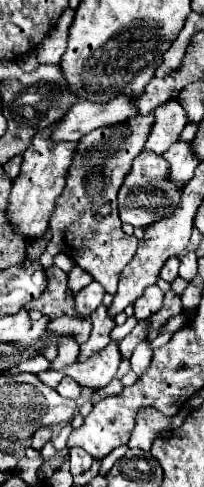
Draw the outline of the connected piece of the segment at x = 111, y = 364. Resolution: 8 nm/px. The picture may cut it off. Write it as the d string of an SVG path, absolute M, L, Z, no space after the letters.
M110 343L106 345L104 349L100 349L98 353L94 353L88 361L84 361L82 365L74 363L70 367L64 367L60 371L54 371L54 369L48 369L48 371L42 371L38 373L36 377L44 383L44 385L50 385L50 387L56 387L60 383L60 379L64 377L70 377L74 379L80 387L88 387L88 389L102 389L106 387L114 377L116 377L116 371L118 371L118 365L120 365L120 353L116 353L116 345L118 343Z

